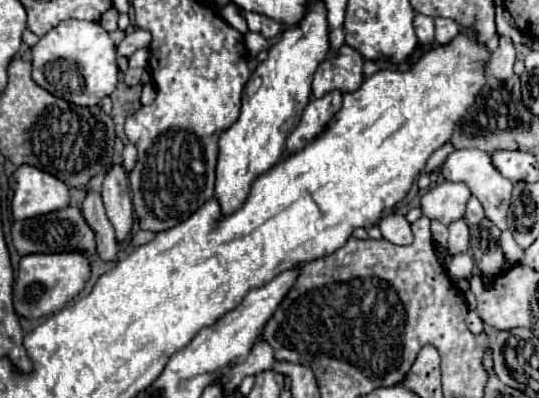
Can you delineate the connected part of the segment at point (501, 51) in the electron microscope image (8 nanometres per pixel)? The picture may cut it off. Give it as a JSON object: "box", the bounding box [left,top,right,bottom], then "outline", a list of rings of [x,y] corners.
{"box":[488,36,516,80],"outline":[[[500,36],[500,44],[498,48],[492,52],[492,58],[490,58],[490,66],[488,66],[488,74],[492,74],[494,78],[498,80],[508,80],[514,76],[514,60],[516,60],[516,54],[514,54],[514,44],[510,38],[504,38]]]}

